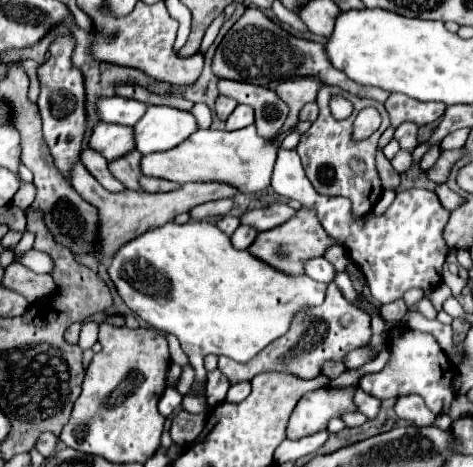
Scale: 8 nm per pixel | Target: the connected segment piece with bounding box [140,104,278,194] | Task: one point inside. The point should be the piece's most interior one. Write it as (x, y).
(242, 158)

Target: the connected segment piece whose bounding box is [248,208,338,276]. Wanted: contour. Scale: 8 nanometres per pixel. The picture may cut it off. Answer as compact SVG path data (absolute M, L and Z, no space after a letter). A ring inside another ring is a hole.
M298 210L294 214L294 218L286 220L282 226L274 228L274 230L266 230L266 232L258 232L256 240L250 244L248 252L256 258L260 258L262 262L274 266L276 270L284 272L284 274L304 274L304 264L310 260L310 258L318 258L318 256L324 256L326 248L334 246L338 242L334 242L334 238L330 238L326 234L326 230L322 230L320 222L318 222L318 216L314 214L314 210Z

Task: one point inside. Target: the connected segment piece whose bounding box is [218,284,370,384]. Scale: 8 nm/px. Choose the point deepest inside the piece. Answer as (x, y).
(326, 332)

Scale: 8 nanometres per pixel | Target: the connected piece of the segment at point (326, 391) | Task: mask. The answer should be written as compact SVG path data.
M320 388L306 392L288 422L288 438L298 440L310 434L316 434L320 430L326 430L326 424L330 418L340 418L344 412L356 412L356 406L352 402L354 388Z

